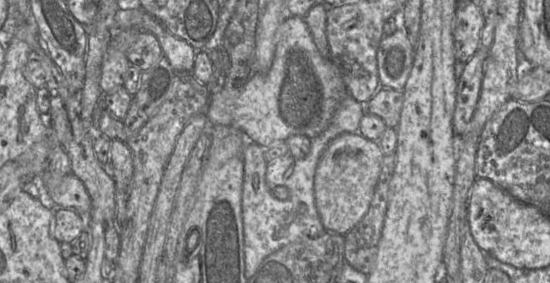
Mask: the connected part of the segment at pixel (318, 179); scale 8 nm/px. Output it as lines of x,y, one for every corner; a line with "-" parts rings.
342,133
334,138
324,151
315,172
315,203
326,231
345,236
366,215
373,198
382,168
384,154
377,141
371,141
355,133

